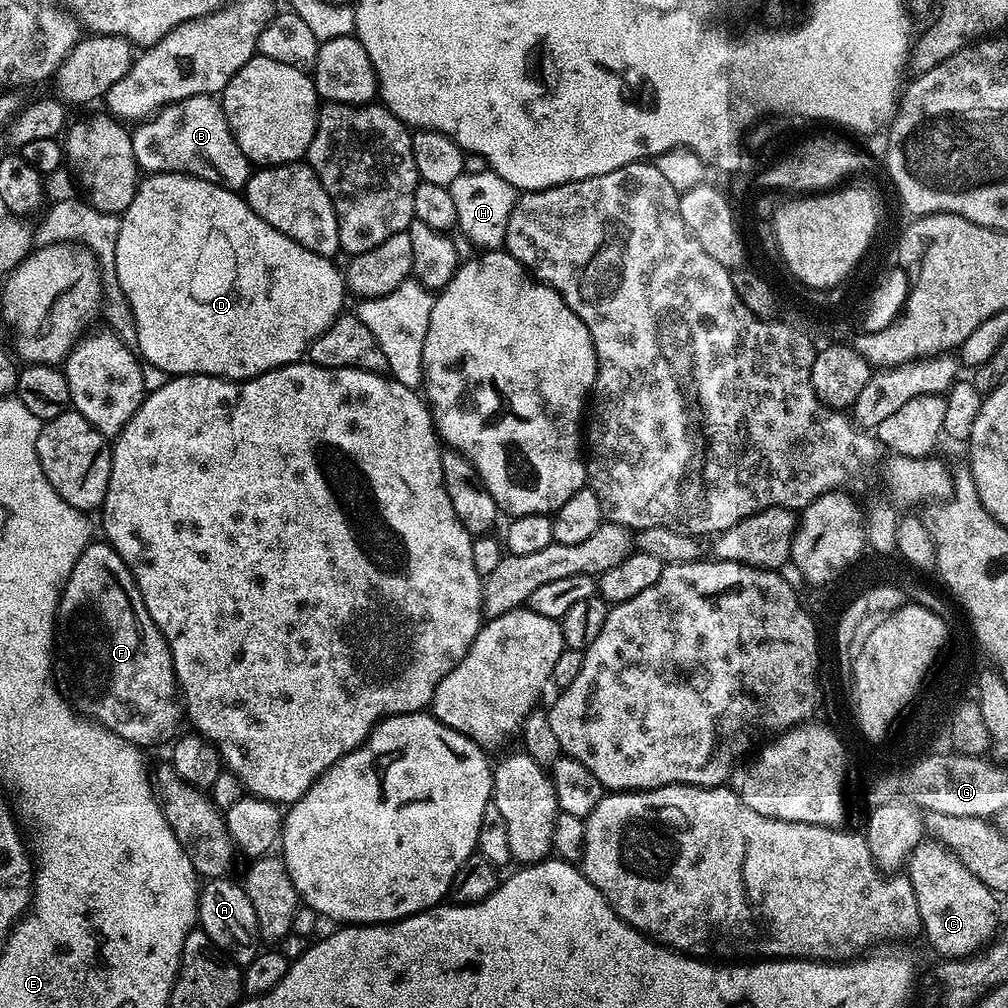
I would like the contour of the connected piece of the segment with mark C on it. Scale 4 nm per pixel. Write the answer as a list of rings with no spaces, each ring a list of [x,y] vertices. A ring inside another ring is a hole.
[[[925,838],[908,855],[906,875],[914,886],[918,898],[918,914],[923,935],[928,935],[932,948],[944,958],[971,956],[995,937],[997,893],[986,885],[953,854],[948,845],[935,838]]]

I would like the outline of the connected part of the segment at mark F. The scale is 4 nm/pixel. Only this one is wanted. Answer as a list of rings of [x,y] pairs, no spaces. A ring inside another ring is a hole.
[[[90,543],[86,550],[82,550],[78,562],[74,562],[74,570],[70,570],[70,578],[60,590],[60,601],[56,607],[54,652],[57,657],[64,656],[64,668],[76,687],[70,703],[81,717],[108,728],[137,746],[171,741],[177,735],[176,727],[180,720],[182,724],[182,708],[178,703],[176,671],[168,643],[154,618],[150,618],[146,602],[142,602],[142,594],[126,562],[122,562],[111,544]],[[80,648],[84,651],[84,664],[88,667],[85,672],[80,672]]]

